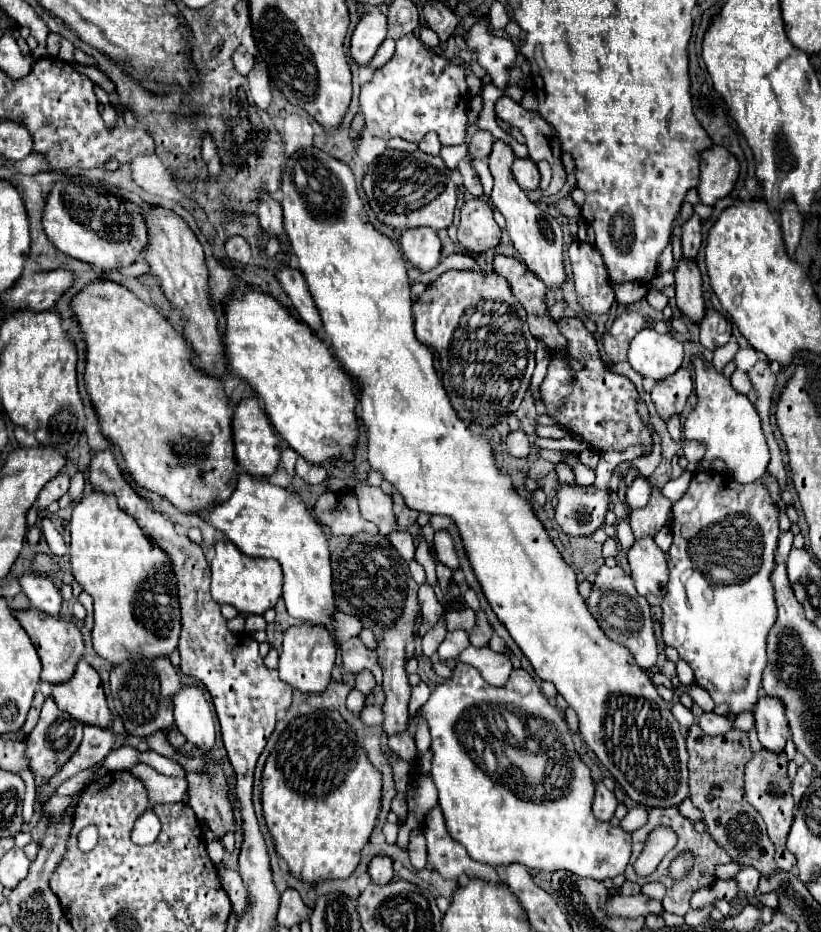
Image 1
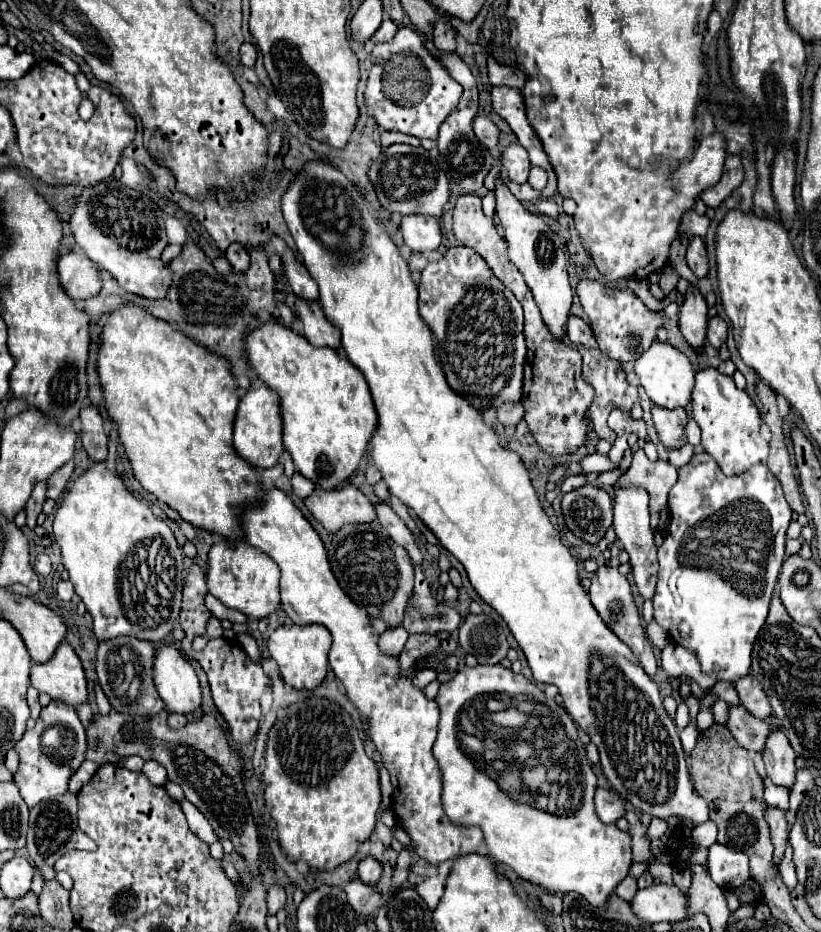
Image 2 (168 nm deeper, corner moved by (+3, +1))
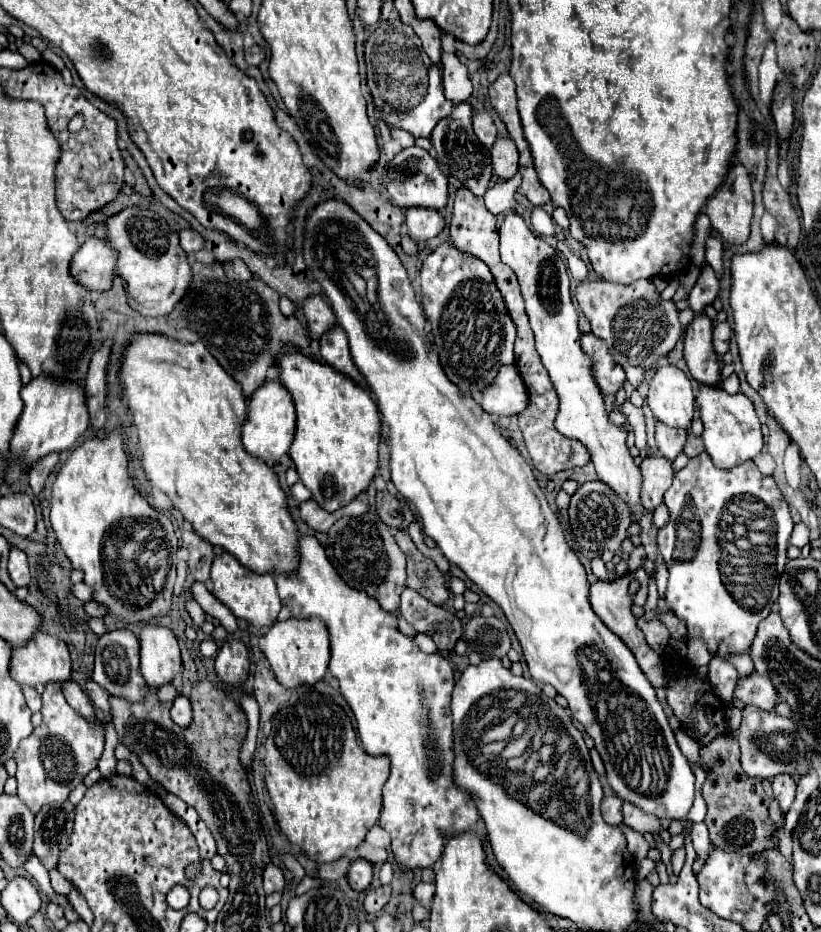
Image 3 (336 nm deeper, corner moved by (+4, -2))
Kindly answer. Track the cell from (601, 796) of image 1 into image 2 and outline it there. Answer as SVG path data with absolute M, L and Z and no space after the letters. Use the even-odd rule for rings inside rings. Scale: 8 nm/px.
M598 787L594 803L596 803L598 817L604 823L614 823L618 817L624 815L624 801L614 791Z

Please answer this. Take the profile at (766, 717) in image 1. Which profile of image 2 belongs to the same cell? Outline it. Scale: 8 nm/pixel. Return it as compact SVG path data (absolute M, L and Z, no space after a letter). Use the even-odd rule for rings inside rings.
M774 727L772 733L768 735L762 757L764 757L764 763L766 763L768 779L774 785L792 787L794 775L796 775L796 767L794 767L796 753L790 747L790 741L780 727Z

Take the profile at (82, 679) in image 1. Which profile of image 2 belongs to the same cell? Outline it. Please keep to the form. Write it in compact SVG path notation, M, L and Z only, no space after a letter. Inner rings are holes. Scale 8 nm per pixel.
M62 643L48 663L32 663L32 685L64 705L88 703L88 683L84 667L68 643Z

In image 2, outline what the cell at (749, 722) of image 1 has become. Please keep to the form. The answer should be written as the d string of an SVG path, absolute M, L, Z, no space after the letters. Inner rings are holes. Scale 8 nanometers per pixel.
M748 675L740 681L736 681L735 685L740 703L748 709L748 713L752 713L754 717L760 717L760 719L766 719L768 715L772 715L772 707L770 707L770 701L768 697L764 697L764 691L762 687Z

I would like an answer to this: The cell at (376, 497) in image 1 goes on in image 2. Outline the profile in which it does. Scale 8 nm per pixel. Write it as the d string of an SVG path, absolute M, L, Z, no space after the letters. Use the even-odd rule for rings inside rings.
M376 503L376 515L380 519L380 525L384 525L384 529L388 531L388 535L398 543L402 545L408 555L412 557L414 563L422 563L422 553L418 549L418 543L416 543L416 537L412 535L412 531L402 523L402 519L386 505L386 503Z

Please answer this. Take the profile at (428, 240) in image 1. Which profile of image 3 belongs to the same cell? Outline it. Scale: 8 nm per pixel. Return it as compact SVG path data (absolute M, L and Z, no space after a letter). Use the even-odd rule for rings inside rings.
M407 208L407 232L415 242L435 238L445 226L445 220L435 208Z

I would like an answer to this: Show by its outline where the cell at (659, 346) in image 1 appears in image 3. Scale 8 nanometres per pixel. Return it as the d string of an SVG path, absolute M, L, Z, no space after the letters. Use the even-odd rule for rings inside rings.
M667 364L663 368L657 368L655 376L649 382L647 402L649 402L649 408L653 410L653 414L655 414L655 418L659 422L663 422L667 426L675 426L675 428L687 430L687 442L685 442L683 452L689 458L699 456L703 452L703 440L701 440L701 436L695 436L691 432L691 422L693 422L693 414L695 414L695 394L693 394L693 388L691 388L691 380L679 368L671 366L671 364Z

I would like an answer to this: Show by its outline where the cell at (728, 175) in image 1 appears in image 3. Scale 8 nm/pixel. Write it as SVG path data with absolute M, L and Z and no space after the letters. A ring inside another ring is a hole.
M733 164L723 186L707 200L705 214L725 244L745 244L753 214L753 192L747 170Z

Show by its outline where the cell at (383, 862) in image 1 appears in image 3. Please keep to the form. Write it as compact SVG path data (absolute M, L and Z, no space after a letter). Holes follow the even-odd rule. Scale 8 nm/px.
M357 858L355 862L351 862L349 866L349 874L347 874L347 880L349 880L349 886L357 892L363 892L369 888L371 884L371 878L373 878L373 866L363 860L363 858Z

